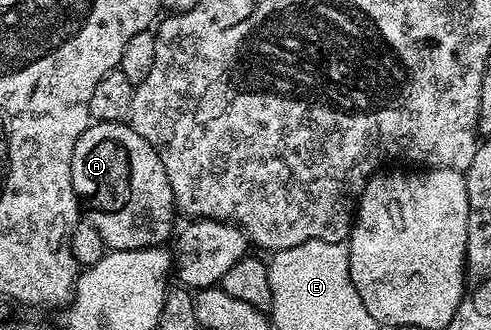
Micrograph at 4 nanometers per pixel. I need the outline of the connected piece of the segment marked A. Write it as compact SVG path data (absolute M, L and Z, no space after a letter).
M95 122L88 126L81 140L77 140L77 148L73 148L71 175L75 195L81 199L85 211L85 221L101 232L101 240L105 240L108 251L163 246L166 238L172 237L176 229L177 207L165 164L161 164L161 156L157 156L149 140L137 136L135 129L127 122Z

